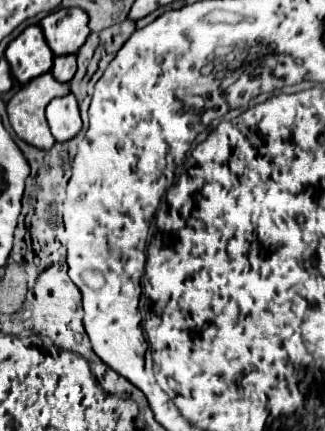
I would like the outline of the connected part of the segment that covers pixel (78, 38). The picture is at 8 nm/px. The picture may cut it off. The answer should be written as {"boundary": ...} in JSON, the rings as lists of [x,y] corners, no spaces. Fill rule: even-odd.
{"boundary":[[[57,9],[41,19],[45,41],[55,55],[75,55],[85,43],[89,31],[87,15],[81,9]]]}

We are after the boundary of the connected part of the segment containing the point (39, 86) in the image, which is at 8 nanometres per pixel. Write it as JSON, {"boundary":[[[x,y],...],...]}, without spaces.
{"boundary":[[[45,73],[37,79],[33,79],[31,83],[23,85],[7,103],[7,115],[9,115],[9,123],[15,131],[15,135],[19,139],[23,139],[25,143],[37,147],[37,149],[51,149],[55,139],[49,131],[47,119],[45,119],[45,107],[55,99],[55,97],[63,97],[69,93],[69,85],[61,85],[59,81],[53,81],[51,73]]]}

